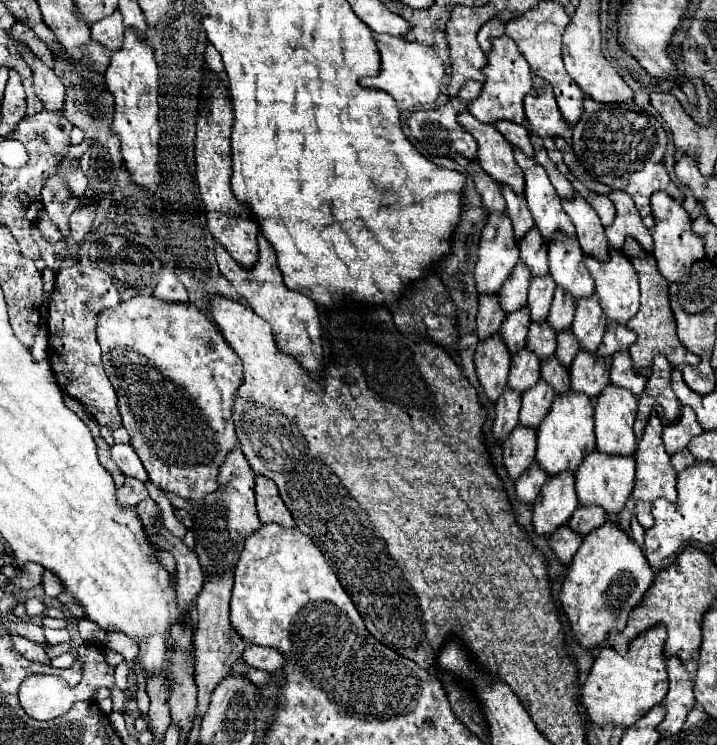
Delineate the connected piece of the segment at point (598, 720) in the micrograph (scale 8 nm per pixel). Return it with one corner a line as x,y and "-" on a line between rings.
656,626
646,630
640,638
630,644
626,656
616,654
612,648
602,648
598,658
586,678
582,688
582,704
592,724
604,728
608,724
630,728
638,722
652,706
660,704
668,690
668,674
666,674
666,660
664,660
664,642
666,630
664,626

